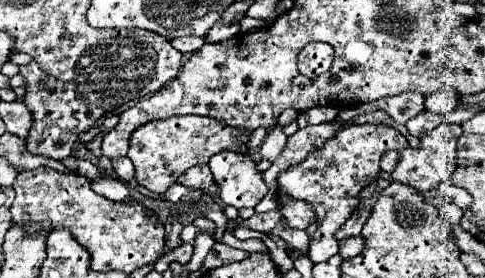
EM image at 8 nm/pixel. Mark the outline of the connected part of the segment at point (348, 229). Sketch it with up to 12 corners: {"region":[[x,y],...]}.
{"region":[[357,209],[335,233],[335,239],[361,235],[371,209]]}

